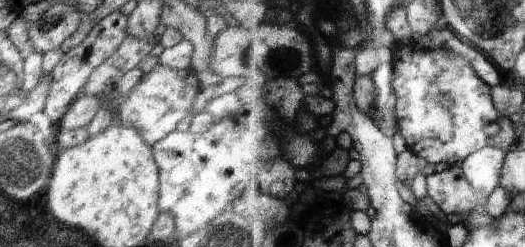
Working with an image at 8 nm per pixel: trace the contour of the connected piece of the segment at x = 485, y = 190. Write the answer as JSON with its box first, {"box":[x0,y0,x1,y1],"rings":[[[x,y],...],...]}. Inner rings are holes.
{"box":[463,147,509,199],"rings":[[[489,147],[474,155],[475,157],[469,156],[463,163],[465,175],[473,183],[473,187],[481,191],[481,197],[485,195],[485,199],[489,199],[495,193],[495,189],[501,185],[503,167],[509,153],[499,147]]]}

